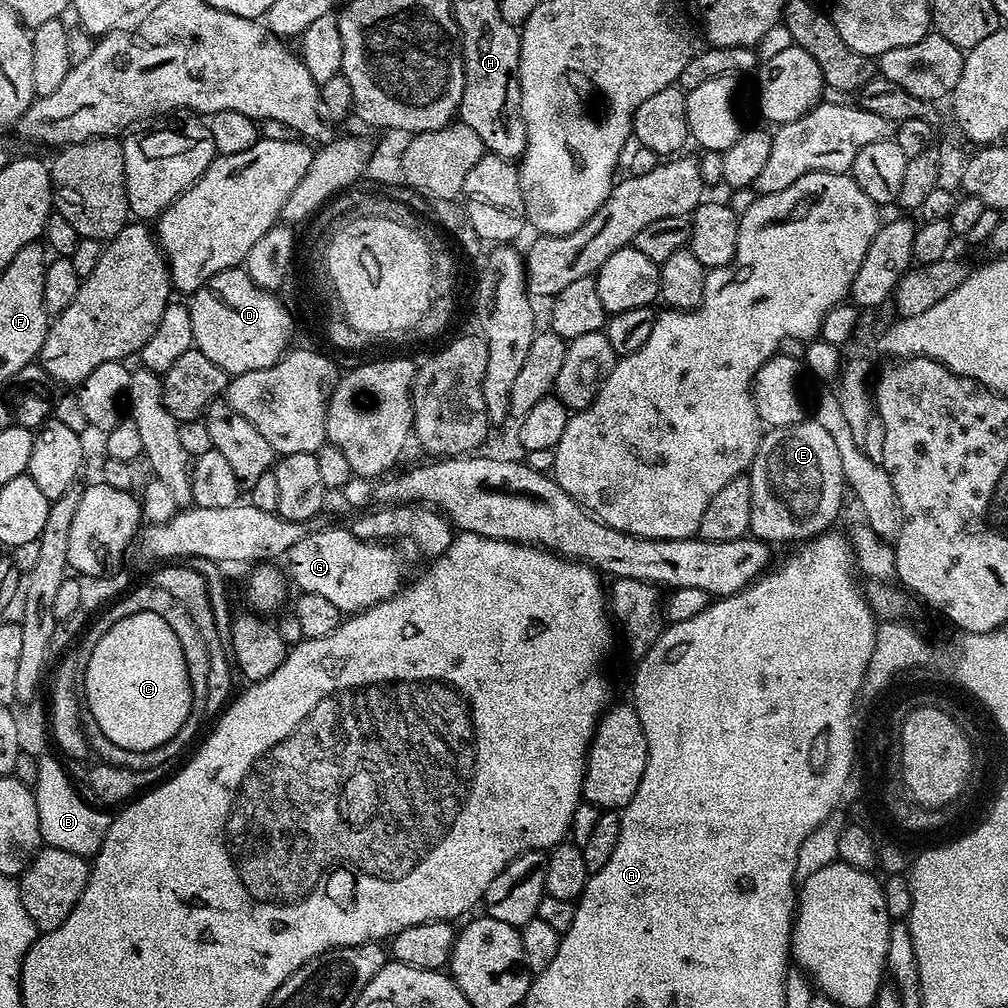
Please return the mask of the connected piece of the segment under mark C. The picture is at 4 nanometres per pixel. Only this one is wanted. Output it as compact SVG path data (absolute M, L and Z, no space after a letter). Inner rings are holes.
M130 614L128 618L112 624L110 630L99 633L92 653L87 653L82 668L82 699L88 703L91 723L96 723L95 731L106 734L114 746L122 746L122 750L133 748L135 752L154 750L178 734L182 722L186 722L191 712L191 684L186 658L182 654L182 642L178 642L178 634L174 634L158 614Z

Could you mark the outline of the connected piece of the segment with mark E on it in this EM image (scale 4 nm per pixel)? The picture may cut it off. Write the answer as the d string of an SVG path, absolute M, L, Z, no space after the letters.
M805 418L799 420L797 424L790 426L782 426L781 428L768 428L761 435L760 445L752 459L752 466L747 473L750 482L750 532L757 540L765 542L773 542L772 540L796 540L792 542L803 542L811 540L814 536L820 536L821 533L829 531L833 527L832 524L836 520L836 515L840 512L840 507L844 504L844 496L846 497L846 485L844 483L844 475L842 474L842 458L838 458L838 450L834 446L834 438L830 438L830 434L826 430L822 430L822 426L818 426L815 418Z

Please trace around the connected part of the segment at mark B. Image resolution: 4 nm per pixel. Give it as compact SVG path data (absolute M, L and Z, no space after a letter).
M52 754L39 758L40 769L34 791L36 802L40 806L40 831L43 843L49 848L70 850L85 858L95 857L96 851L99 850L106 838L106 830L110 830L112 816L109 813L99 812L96 808L91 808L76 793L71 778L64 773L64 768L59 762L61 763Z

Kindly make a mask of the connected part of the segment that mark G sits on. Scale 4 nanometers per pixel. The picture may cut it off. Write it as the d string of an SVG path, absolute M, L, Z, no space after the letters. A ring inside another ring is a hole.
M317 527L310 534L306 534L306 538L301 538L300 541L294 542L294 546L290 546L286 557L286 575L295 587L297 584L300 592L318 594L329 602L334 602L341 614L355 614L395 596L405 583L404 560L396 548L399 547L388 542L373 542L371 539L355 536L347 527Z

